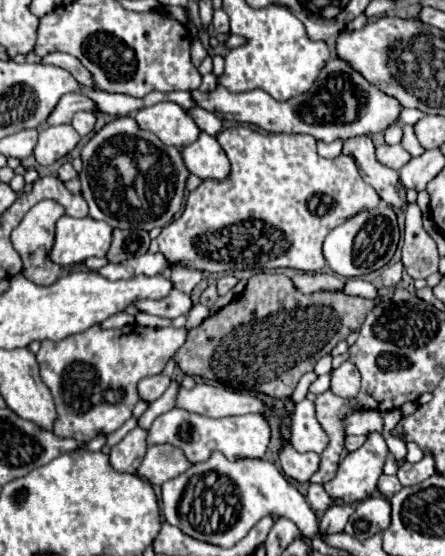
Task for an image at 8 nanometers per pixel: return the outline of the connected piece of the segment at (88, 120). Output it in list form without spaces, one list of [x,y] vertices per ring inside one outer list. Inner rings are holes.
[[[76,112],[72,126],[80,136],[86,136],[88,132],[94,130],[94,122],[96,122],[96,114],[94,112]]]

